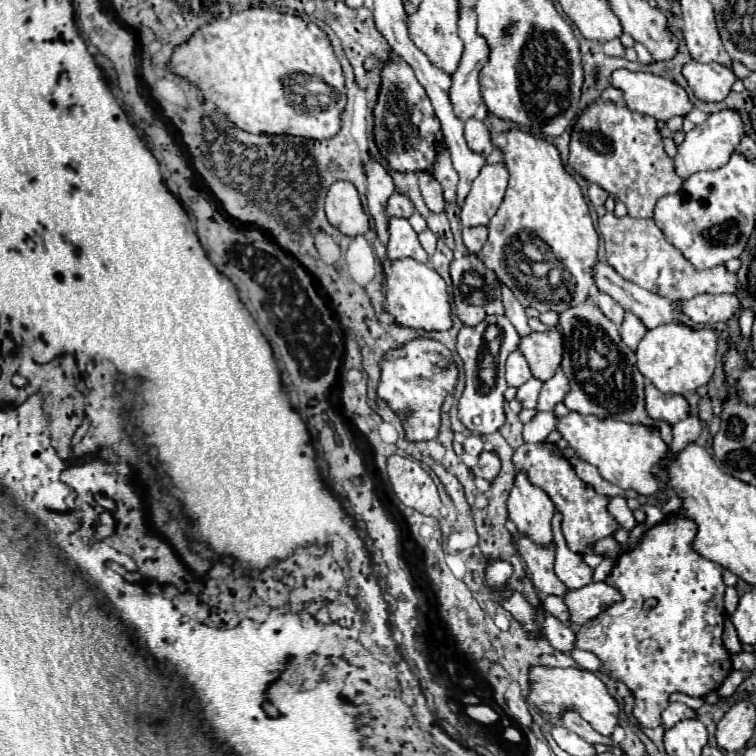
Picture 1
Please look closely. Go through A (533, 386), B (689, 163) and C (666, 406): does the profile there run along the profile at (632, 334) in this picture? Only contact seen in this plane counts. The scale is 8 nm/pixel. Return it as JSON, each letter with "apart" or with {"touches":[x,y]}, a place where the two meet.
{"A":"apart","B":"apart","C":"apart"}

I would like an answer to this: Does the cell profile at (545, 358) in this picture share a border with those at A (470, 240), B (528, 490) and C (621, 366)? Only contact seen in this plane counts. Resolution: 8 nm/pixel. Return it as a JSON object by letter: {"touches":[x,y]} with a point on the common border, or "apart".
{"A":"apart","B":"apart","C":{"touches":[563,346]}}

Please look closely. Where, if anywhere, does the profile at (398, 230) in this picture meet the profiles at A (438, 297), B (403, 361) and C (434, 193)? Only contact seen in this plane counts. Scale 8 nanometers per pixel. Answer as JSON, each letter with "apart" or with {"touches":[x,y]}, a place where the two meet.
{"A":{"touches":[410,258]},"B":"apart","C":"apart"}

